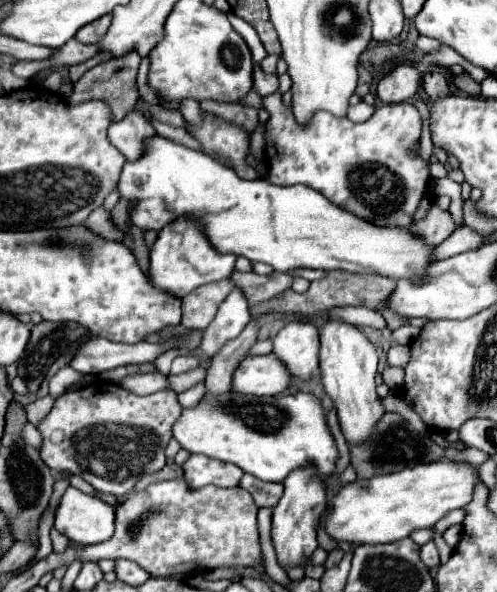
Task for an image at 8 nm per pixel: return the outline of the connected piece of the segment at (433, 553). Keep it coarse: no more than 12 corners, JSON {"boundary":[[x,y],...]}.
{"boundary":[[434,541],[420,549],[420,559],[426,567],[440,565]]}

